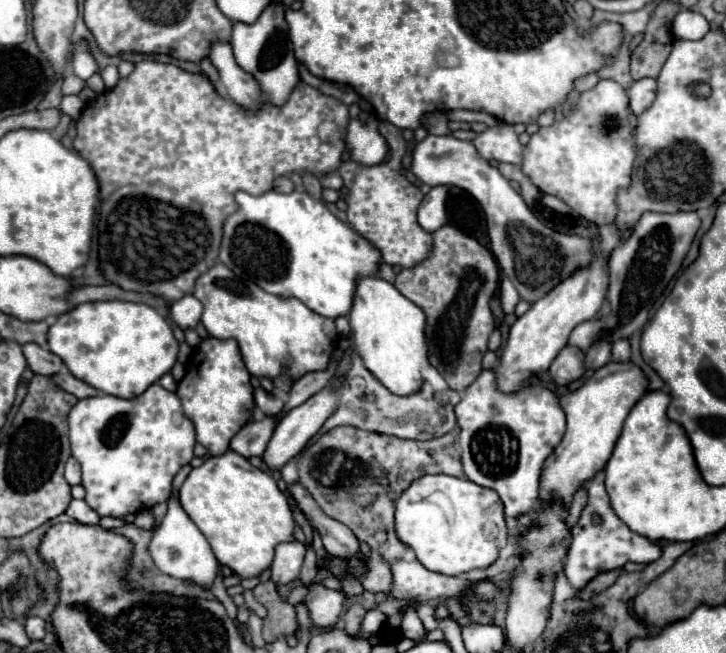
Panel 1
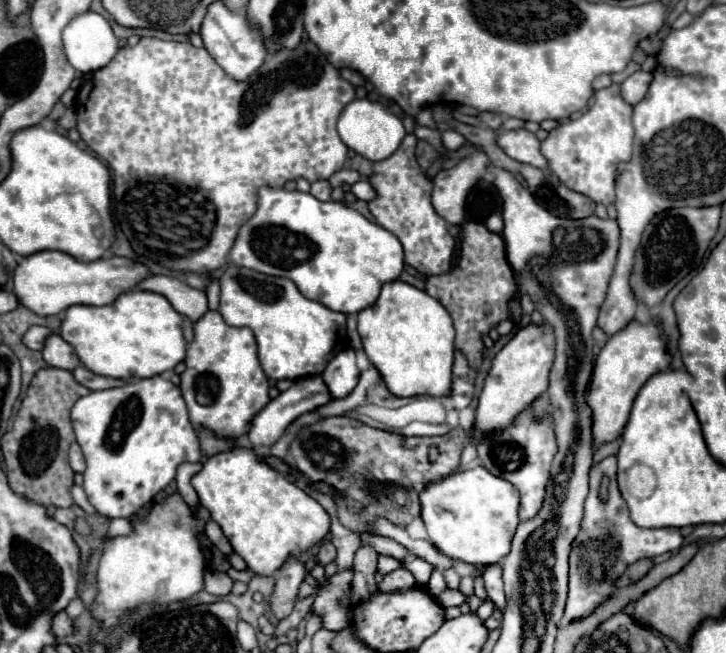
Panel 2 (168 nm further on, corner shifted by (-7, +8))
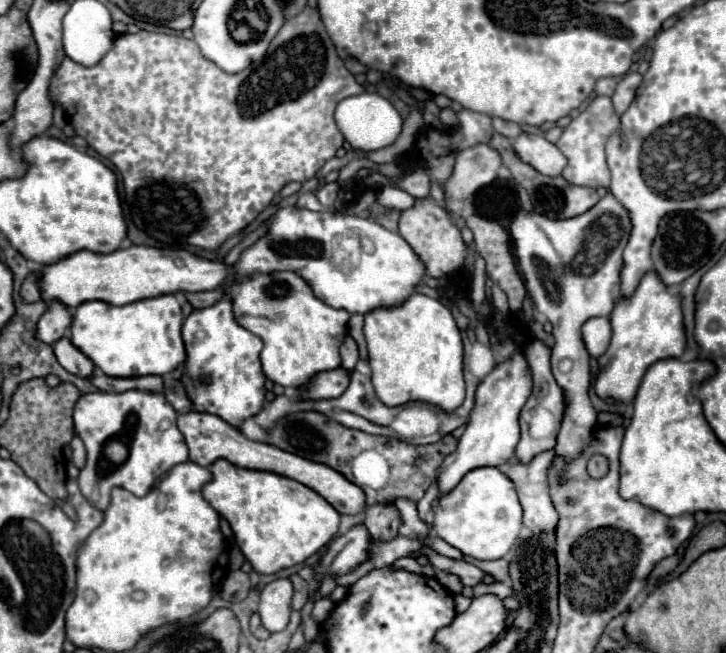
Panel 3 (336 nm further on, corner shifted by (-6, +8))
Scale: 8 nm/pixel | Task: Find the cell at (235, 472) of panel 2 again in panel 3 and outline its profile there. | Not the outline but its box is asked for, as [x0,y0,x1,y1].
[202,460,340,574]

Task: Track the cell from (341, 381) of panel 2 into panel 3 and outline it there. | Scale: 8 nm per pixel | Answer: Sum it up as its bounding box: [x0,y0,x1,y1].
[340,336,358,372]

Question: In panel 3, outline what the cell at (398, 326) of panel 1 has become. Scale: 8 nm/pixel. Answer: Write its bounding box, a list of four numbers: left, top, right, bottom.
[364,294,464,412]

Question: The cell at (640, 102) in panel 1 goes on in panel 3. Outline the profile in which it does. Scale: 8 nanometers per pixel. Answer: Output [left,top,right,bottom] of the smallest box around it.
[612,72,642,114]

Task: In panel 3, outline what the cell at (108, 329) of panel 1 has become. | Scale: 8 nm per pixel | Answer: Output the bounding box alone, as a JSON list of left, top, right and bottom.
[70,294,186,378]

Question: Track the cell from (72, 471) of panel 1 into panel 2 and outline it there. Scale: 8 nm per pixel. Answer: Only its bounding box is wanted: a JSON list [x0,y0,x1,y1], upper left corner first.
[69,442,85,472]

